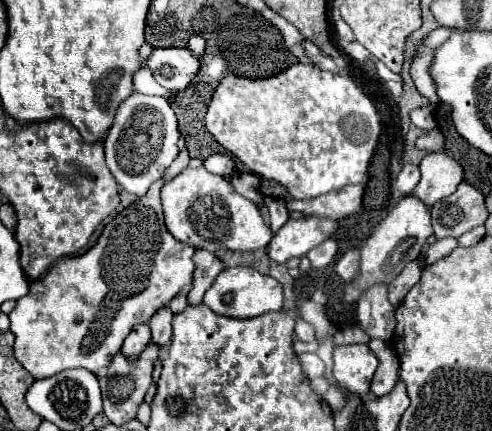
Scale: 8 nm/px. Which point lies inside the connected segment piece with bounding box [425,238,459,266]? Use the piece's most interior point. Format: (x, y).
(441, 248)

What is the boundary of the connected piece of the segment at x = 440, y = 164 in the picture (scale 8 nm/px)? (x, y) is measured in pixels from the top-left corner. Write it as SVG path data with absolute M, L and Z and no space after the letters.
M429 152L421 164L421 180L413 194L427 206L451 196L463 182L463 168L445 152Z

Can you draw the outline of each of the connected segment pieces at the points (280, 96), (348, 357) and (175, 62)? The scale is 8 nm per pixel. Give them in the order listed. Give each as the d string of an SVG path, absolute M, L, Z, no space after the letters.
M301 62L291 64L273 78L225 76L209 102L205 126L251 172L283 184L295 200L317 198L345 186L363 186L364 194L369 162L381 134L381 120L373 101L351 76L323 72L313 64Z
M367 344L335 346L333 376L347 390L363 396L369 392L369 382L377 370L377 356Z
M192 36L183 48L157 48L147 60L155 80L169 92L185 90L201 68L201 54L205 54L205 40Z

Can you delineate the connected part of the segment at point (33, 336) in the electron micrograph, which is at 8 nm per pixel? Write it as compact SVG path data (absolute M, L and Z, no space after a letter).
M181 148L165 178L155 182L145 196L119 212L105 226L97 244L89 252L79 258L63 258L55 262L47 274L31 282L29 294L17 300L15 310L9 314L11 332L15 334L15 358L33 378L49 378L69 368L87 368L91 372L105 368L109 364L109 358L121 350L125 336L135 324L147 322L159 308L167 306L173 296L191 288L195 248L189 248L189 244L183 244L169 234L159 202L159 190L163 182L177 176L183 168L187 168L187 164L189 152Z

